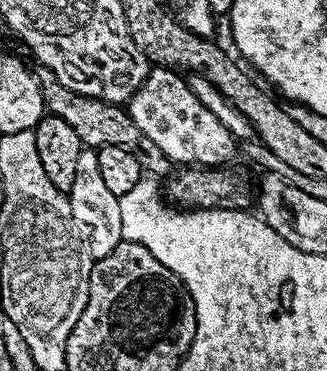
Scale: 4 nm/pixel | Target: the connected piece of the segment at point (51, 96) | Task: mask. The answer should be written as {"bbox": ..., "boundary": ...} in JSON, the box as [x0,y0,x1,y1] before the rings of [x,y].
{"bbox":[36,67,171,178],"boundary":[[[38,67],[36,73],[46,113],[63,118],[63,122],[67,122],[67,126],[71,126],[71,130],[75,130],[75,134],[79,134],[82,145],[86,149],[96,150],[103,146],[123,146],[123,150],[135,154],[142,173],[149,175],[150,172],[151,175],[163,176],[162,178],[170,175],[171,161],[167,158],[167,154],[163,154],[163,150],[159,150],[159,146],[155,146],[155,142],[151,142],[151,138],[147,138],[147,134],[143,134],[143,130],[139,130],[139,126],[135,126],[135,122],[122,105],[84,96],[75,90],[67,90],[67,86],[63,86],[63,82],[59,82],[59,78],[55,78],[55,74],[51,74],[51,70],[46,68]]]}

